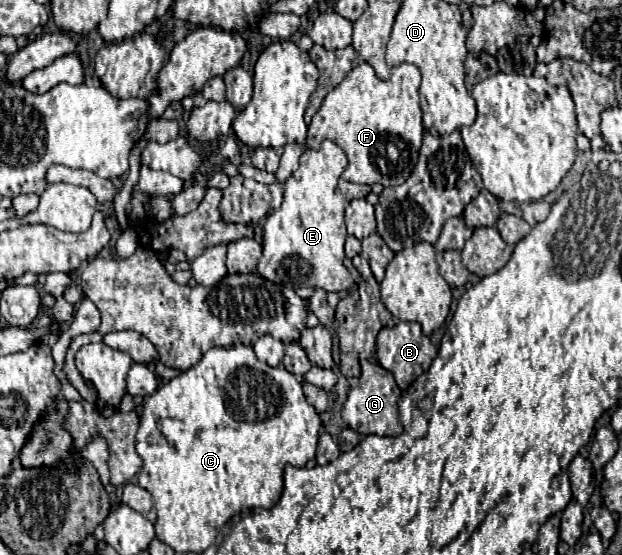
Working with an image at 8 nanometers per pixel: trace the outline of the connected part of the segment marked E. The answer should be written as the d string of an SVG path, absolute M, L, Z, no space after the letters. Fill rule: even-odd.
M324 140L320 150L312 150L312 148L304 150L304 154L300 156L300 166L292 172L292 176L284 184L282 206L266 218L266 224L263 226L262 258L256 270L258 276L290 288L312 286L312 288L324 288L328 292L344 292L350 288L352 284L350 272L342 264L342 260L346 257L344 245L347 237L344 208L348 202L340 192L336 192L338 178L346 166L348 166L348 158L344 150L336 146L332 140Z

